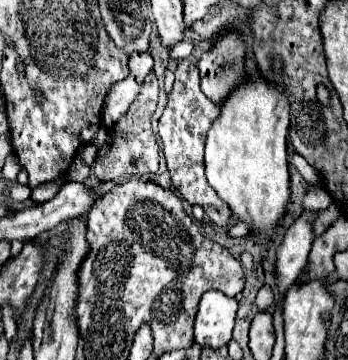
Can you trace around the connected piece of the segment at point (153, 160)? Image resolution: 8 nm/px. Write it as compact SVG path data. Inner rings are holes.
M150 73L144 79L142 89L136 101L130 105L128 113L120 117L120 121L108 131L108 141L98 149L98 155L94 161L94 175L100 181L114 181L118 175L120 177L134 175L134 173L148 175L158 171L158 145L150 127L150 119L156 111L156 105L158 105L158 79L154 73Z

